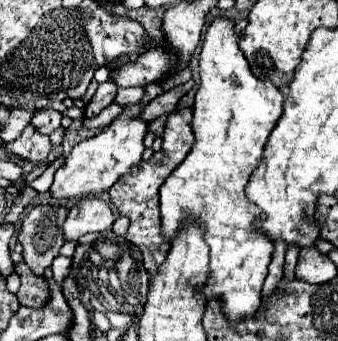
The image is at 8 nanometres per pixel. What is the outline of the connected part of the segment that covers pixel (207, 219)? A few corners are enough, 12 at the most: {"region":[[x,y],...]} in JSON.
{"region":[[207,29],[195,143],[159,189],[169,241],[205,229],[231,325],[257,311],[273,243],[245,187],[285,99],[241,33]]}

